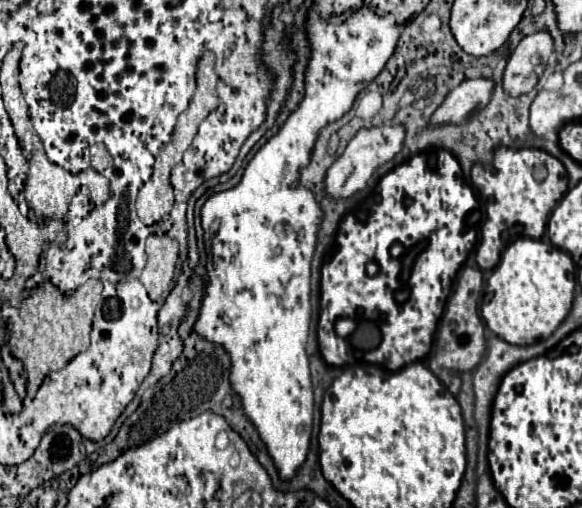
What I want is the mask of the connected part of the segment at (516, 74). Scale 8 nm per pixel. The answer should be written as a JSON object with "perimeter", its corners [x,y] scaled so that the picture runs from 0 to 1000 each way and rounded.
{"perimeter":[[[940,59],[902,71],[871,122],[864,150],[868,181],[875,181],[878,189],[912,181],[926,161],[926,150],[940,134],[950,98],[950,75]]]}

